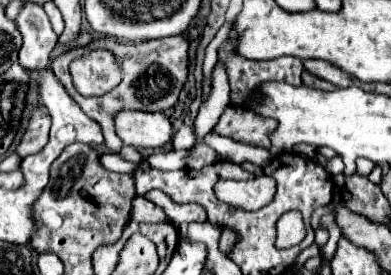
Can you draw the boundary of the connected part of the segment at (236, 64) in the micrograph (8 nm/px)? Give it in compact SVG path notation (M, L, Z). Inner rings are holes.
M228 39L220 49L218 49L218 63L222 63L226 67L228 73L228 83L230 83L230 95L234 97L234 105L248 105L250 101L254 101L254 93L258 91L258 85L266 83L266 81L284 81L290 85L302 85L302 61L294 59L294 57L276 57L270 61L254 61L254 59L246 59L242 55L238 55L236 51L238 39Z

